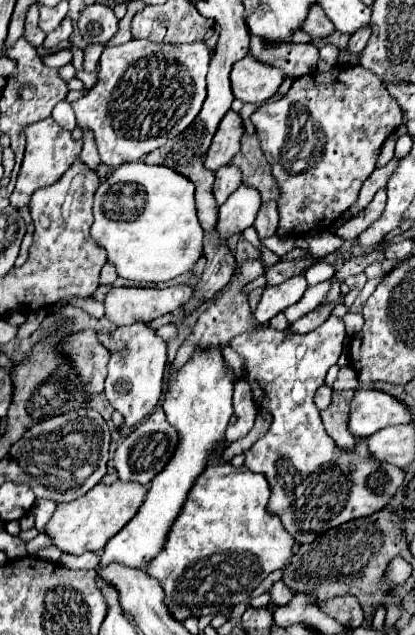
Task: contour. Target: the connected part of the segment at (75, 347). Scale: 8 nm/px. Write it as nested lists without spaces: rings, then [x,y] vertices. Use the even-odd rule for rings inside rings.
[[[79,330],[73,332],[63,344],[63,352],[67,352],[67,360],[75,364],[75,372],[79,372],[79,378],[87,388],[91,388],[91,394],[99,394],[103,390],[103,382],[107,376],[107,360],[109,352],[107,348],[97,340],[95,330]]]

